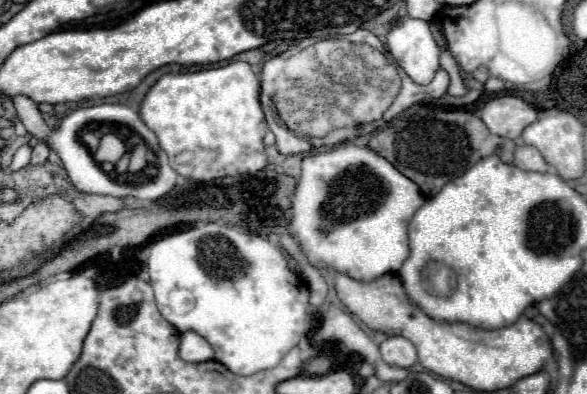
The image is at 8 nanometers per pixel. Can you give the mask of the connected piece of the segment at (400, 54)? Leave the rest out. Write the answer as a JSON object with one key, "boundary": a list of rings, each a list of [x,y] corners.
{"boundary":[[[400,18],[388,32],[388,52],[416,84],[432,82],[440,70],[442,50],[424,20]]]}

